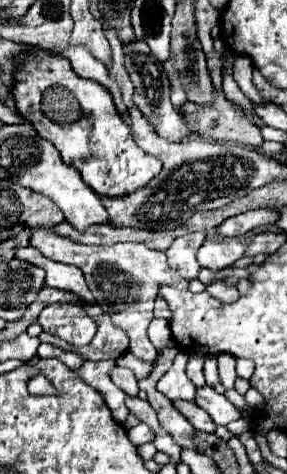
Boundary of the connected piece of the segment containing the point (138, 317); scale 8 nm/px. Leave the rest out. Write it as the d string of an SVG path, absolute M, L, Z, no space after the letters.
M33 228L31 230L31 246L35 246L41 254L55 262L79 266L85 274L89 290L95 294L95 302L109 312L115 326L127 332L131 338L129 352L145 362L155 362L157 350L147 338L147 326L153 320L153 302L159 284L169 284L181 290L187 290L189 282L179 276L177 270L167 266L167 256L161 250L151 250L141 242L121 242L115 246L89 246L65 238L49 228Z

